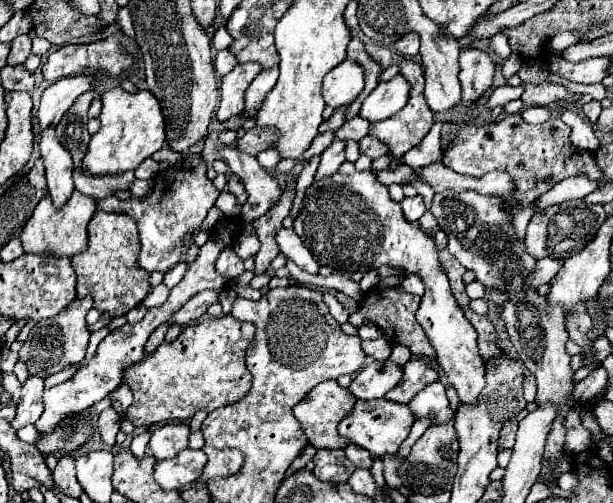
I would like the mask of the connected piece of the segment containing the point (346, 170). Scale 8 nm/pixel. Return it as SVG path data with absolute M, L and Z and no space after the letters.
M345 161L333 177L313 183L305 193L293 229L317 263L329 265L335 271L365 273L389 265L401 269L405 277L419 273L425 283L425 293L417 309L417 321L425 329L437 353L437 363L447 373L449 383L457 389L459 399L463 403L477 401L477 395L485 387L485 367L477 351L477 333L449 289L449 279L439 263L435 241L421 231L421 227L411 225L403 217L401 205L389 197L387 187L381 185L371 171L357 171L353 163Z

